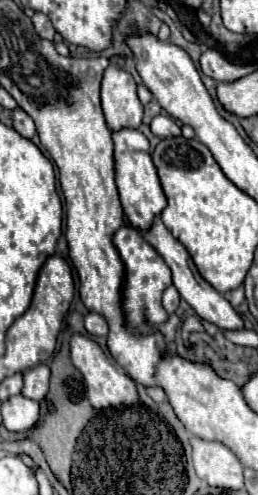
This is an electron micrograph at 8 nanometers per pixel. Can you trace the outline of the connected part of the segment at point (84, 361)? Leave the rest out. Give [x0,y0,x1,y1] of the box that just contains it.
[70,333,138,409]

